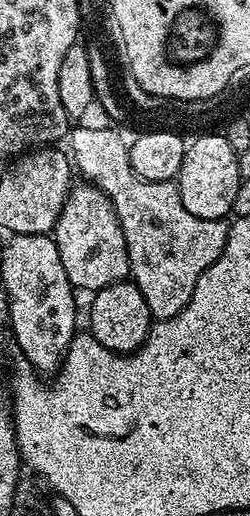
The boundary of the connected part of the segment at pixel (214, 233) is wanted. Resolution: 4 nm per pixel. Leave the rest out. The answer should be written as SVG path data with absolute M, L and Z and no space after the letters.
M75 125L73 129L69 131L68 143L74 149L72 151L72 162L76 167L77 173L83 174L83 179L88 180L89 185L100 188L104 194L106 194L108 200L110 201L110 208L116 212L118 217L118 228L119 231L124 236L126 241L126 260L128 263L128 274L132 281L138 285L140 292L144 296L144 300L148 304L150 309L151 319L154 320L173 320L175 316L181 314L182 309L185 306L190 305L192 300L192 292L198 288L198 281L200 276L206 273L209 266L214 266L216 260L222 256L224 252L224 244L230 240L230 227L231 223L229 221L217 218L216 220L200 220L200 216L192 216L192 212L188 212L188 208L184 208L184 200L180 200L180 192L178 191L177 185L173 181L169 182L144 182L140 176L136 176L136 172L132 168L130 163L130 148L127 139L122 139L117 129L107 128L105 130L102 126L78 126Z

